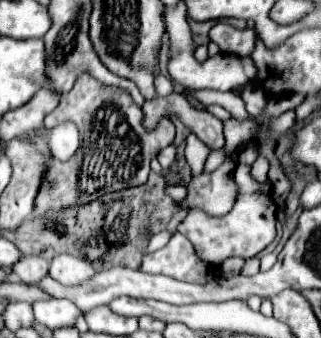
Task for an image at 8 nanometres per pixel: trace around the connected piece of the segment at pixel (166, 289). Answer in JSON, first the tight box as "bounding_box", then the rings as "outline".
{"bounding_box":[38,267,214,311],"outline":[[[114,267],[114,269],[100,271],[90,279],[90,283],[84,283],[84,285],[78,285],[78,287],[64,287],[58,281],[54,281],[52,277],[44,277],[38,287],[46,289],[52,297],[68,297],[68,299],[72,299],[82,311],[90,311],[96,305],[106,305],[112,299],[122,297],[122,295],[150,297],[150,299],[158,299],[158,301],[168,301],[172,305],[190,305],[190,299],[206,301],[206,295],[214,295],[214,283],[194,285],[194,283],[170,279],[166,275],[150,275],[150,273],[144,273],[140,269],[134,271],[134,269],[124,269],[124,267]]]}

